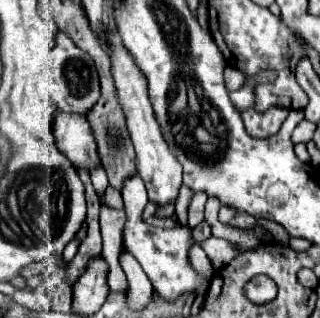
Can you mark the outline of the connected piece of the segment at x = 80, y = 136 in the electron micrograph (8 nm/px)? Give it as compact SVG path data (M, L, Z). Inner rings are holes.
M56 111L54 117L54 137L60 151L70 159L76 169L92 171L100 165L98 147L88 125L88 119L80 115L68 115Z

